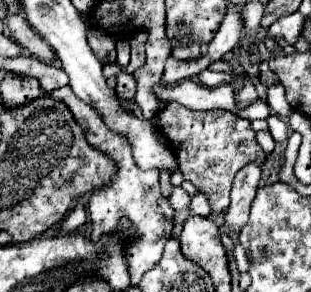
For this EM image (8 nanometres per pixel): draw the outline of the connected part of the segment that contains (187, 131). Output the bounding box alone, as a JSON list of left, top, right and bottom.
[158,101,266,215]

